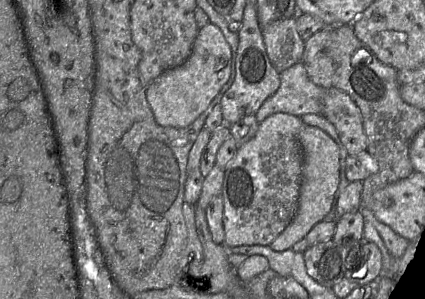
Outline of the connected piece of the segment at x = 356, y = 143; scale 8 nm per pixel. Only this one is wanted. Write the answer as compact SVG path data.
M334 86L327 88L321 115L335 126L348 155L356 155L367 149L360 109L346 92Z

